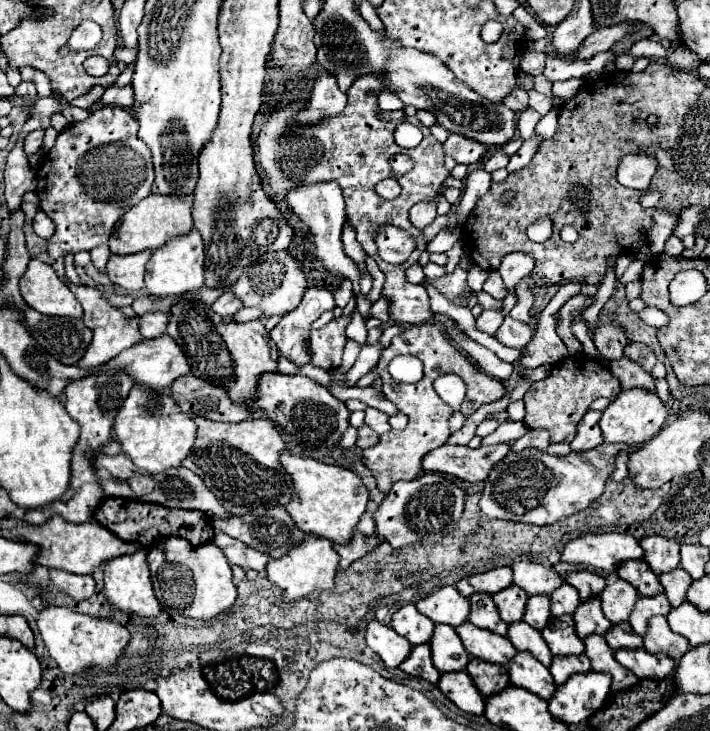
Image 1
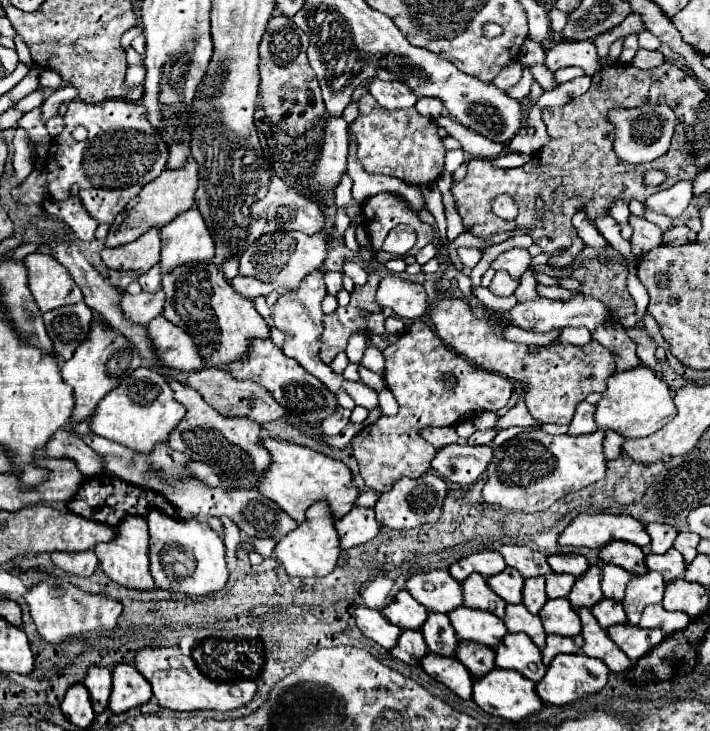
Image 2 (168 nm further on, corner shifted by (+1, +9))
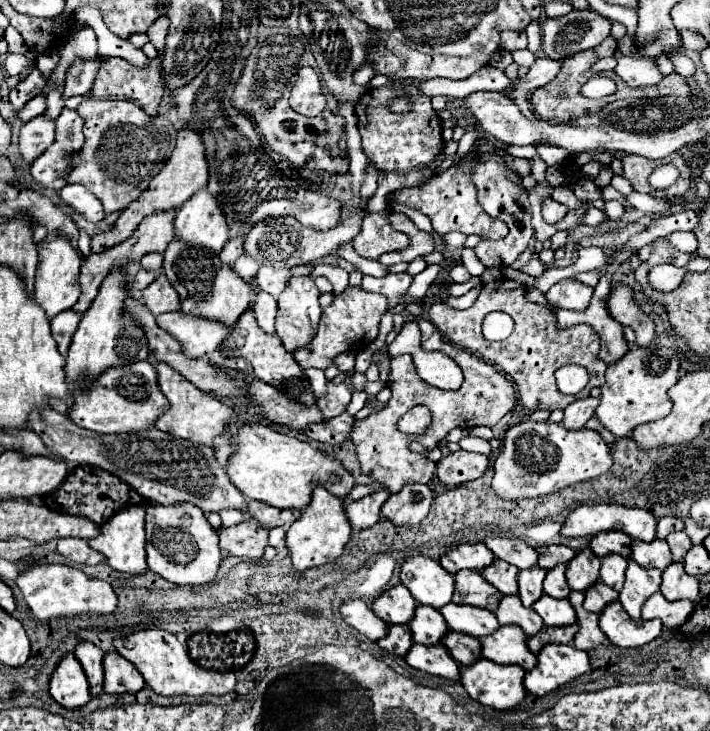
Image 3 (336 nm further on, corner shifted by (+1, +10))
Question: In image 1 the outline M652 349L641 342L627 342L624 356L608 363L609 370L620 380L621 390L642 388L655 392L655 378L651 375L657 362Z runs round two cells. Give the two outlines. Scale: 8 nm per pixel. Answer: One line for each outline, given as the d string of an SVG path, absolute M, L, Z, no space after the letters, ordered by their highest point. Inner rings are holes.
M627 342L624 356L642 366L646 372L652 372L654 364L657 362L656 355L652 349L641 342Z
M621 357L608 363L609 370L620 380L621 390L642 388L655 392L655 378L651 372L646 372L642 366L628 357Z

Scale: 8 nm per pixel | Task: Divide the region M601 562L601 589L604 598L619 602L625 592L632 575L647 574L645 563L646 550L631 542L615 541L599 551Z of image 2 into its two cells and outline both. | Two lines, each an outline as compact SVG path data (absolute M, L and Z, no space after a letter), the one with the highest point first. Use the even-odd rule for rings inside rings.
M615 541L599 551L601 564L611 564L627 570L631 575L642 576L647 574L645 563L646 550L631 542Z
M601 564L601 589L604 598L619 602L625 597L625 592L632 575L627 570L611 564Z

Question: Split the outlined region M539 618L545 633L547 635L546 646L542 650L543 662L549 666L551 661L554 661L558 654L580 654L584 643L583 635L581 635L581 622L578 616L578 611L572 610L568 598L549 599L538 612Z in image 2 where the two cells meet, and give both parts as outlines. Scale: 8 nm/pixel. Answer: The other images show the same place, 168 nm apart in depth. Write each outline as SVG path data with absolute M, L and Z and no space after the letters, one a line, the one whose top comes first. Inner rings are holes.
M568 598L549 599L538 612L545 633L574 638L581 634L578 611L572 610Z
M558 634L547 635L546 646L542 650L543 662L549 666L558 654L580 654L583 643L584 639L581 634L574 638L566 638Z

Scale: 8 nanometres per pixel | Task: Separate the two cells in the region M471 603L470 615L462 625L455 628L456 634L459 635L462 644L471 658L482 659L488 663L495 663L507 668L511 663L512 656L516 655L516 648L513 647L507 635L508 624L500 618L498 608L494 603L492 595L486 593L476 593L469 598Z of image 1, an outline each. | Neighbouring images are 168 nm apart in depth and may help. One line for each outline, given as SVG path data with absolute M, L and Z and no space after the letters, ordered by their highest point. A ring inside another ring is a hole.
M482 592L476 593L471 595L469 600L471 608L467 621L481 627L481 629L488 629L492 633L507 635L508 624L500 618L492 595Z
M470 621L458 625L455 631L471 658L507 668L512 656L516 655L517 650L508 637L492 633L488 629L481 629Z

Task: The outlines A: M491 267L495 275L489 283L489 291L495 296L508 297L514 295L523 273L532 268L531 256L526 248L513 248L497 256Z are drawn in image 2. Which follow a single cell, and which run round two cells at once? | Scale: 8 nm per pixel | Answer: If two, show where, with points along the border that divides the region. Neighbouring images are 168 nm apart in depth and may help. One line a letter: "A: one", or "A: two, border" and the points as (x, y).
A: two, border (495, 271), (503, 269), (518, 282)

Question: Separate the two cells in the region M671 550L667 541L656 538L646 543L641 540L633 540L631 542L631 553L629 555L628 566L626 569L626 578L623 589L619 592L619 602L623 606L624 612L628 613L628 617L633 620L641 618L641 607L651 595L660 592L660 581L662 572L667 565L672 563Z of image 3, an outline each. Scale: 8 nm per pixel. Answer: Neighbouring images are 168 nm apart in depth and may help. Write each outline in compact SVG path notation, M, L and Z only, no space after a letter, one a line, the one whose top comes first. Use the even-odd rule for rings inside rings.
M656 538L646 543L641 540L631 542L629 559L641 565L641 567L660 569L661 572L672 563L671 550L667 541Z
M628 560L623 589L619 592L619 602L624 612L633 620L641 618L641 607L651 595L660 592L662 572L653 567L641 567L635 561Z

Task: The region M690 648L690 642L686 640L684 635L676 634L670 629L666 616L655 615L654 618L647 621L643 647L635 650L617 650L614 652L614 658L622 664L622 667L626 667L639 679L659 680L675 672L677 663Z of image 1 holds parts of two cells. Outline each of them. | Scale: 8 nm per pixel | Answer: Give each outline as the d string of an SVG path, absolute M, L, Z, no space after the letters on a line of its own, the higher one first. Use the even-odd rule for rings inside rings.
M655 615L648 619L647 630L643 636L645 651L653 654L665 654L674 660L675 664L691 648L684 635L676 634L670 629L666 616Z
M645 647L635 650L617 650L614 652L622 667L630 670L639 679L664 679L675 672L676 664L665 654L653 654Z

